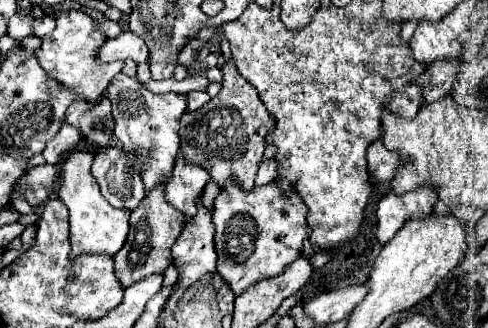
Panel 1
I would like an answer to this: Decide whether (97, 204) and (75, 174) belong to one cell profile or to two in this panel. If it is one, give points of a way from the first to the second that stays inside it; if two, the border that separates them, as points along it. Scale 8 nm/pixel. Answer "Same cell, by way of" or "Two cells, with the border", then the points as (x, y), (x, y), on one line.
Same cell, by way of (82, 188)

